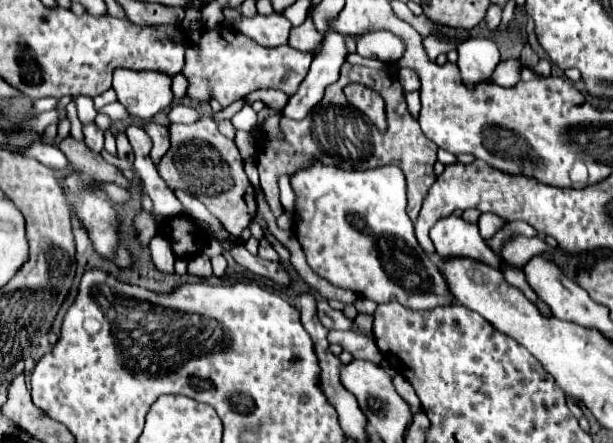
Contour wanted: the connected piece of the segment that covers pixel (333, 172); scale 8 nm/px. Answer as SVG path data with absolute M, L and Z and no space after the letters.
M312 160L306 168L300 168L294 176L290 176L290 184L292 184L292 190L296 194L294 212L298 216L298 222L296 222L296 216L294 216L294 234L296 234L300 246L304 250L304 254L306 254L308 266L318 276L326 278L334 286L348 288L348 290L356 292L358 296L364 296L364 298L368 298L368 300L372 300L376 304L388 304L394 298L404 308L408 308L408 310L422 310L422 312L424 310L434 310L436 306L450 306L450 304L454 304L454 296L452 296L452 292L450 292L450 288L446 284L446 278L442 274L442 268L432 258L428 258L424 252L420 252L418 256L416 254L404 254L402 252L402 250L422 250L422 248L420 248L420 244L418 244L418 240L414 236L414 224L412 224L410 216L406 214L406 180L404 180L404 172L398 166L380 166L380 168L368 168L368 170L344 170L340 166L326 166L320 160Z

